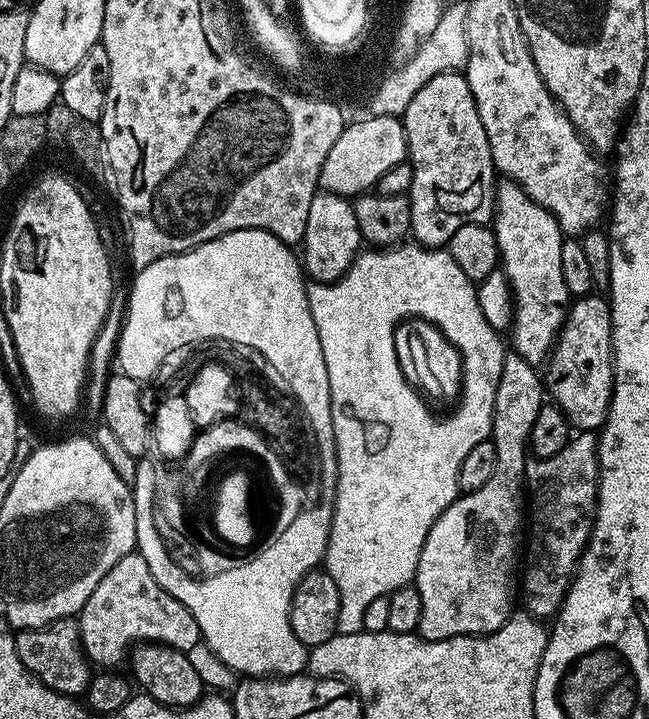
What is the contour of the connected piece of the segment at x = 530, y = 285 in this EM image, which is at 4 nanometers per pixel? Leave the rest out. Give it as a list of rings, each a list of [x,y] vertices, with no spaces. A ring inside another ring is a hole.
[[[507,178],[501,179],[496,185],[494,231],[496,245],[500,251],[499,267],[512,287],[514,319],[510,329],[510,337],[512,336],[510,348],[515,355],[530,362],[532,368],[539,369],[541,366],[547,365],[548,357],[552,355],[552,347],[556,345],[556,338],[560,334],[560,327],[568,317],[570,297],[566,290],[566,281],[562,279],[562,242],[566,236],[561,232],[554,214],[550,214],[550,210],[538,206],[538,202],[534,202],[534,198],[525,194],[522,186],[518,186]]]

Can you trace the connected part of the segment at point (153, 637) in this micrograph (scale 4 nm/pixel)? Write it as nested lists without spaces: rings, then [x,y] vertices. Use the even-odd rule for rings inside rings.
[[[135,550],[118,558],[118,562],[114,562],[114,566],[106,570],[106,578],[102,578],[102,582],[94,586],[94,594],[86,598],[86,606],[82,606],[78,614],[78,623],[80,625],[80,645],[84,647],[84,655],[93,665],[100,664],[96,666],[104,670],[115,669],[120,666],[116,664],[122,663],[123,660],[125,663],[130,649],[141,642],[165,644],[168,648],[191,653],[192,647],[196,643],[199,645],[202,640],[198,622],[194,622],[194,614],[190,614],[190,610],[186,610],[186,606],[182,606],[178,598],[166,594],[166,590],[162,590],[162,586],[154,582],[154,574],[150,574],[150,566],[146,566],[146,558],[142,558]]]

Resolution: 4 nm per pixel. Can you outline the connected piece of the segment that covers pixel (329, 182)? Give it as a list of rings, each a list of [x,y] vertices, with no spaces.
[[[374,116],[363,118],[349,123],[338,134],[338,142],[330,149],[330,154],[326,154],[326,162],[322,162],[322,174],[320,175],[320,188],[325,192],[332,192],[347,198],[355,198],[369,190],[375,189],[379,185],[382,174],[386,174],[394,166],[405,163],[408,154],[408,143],[404,133],[403,119],[394,116]]]

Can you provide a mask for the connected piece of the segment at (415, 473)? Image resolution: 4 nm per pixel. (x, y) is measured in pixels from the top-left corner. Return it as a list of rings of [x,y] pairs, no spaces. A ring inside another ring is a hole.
[[[404,242],[399,246],[393,246],[391,248],[385,248],[383,250],[364,250],[357,255],[349,269],[346,270],[343,277],[340,280],[334,281],[332,284],[321,284],[313,283],[308,288],[308,305],[310,306],[310,314],[314,318],[314,326],[318,330],[318,338],[322,342],[322,354],[326,358],[326,374],[330,378],[330,398],[332,399],[332,417],[334,418],[334,438],[336,439],[336,465],[338,466],[338,474],[336,475],[336,501],[332,504],[332,525],[330,526],[330,538],[328,539],[328,545],[326,546],[326,554],[322,561],[323,567],[330,574],[330,578],[334,578],[334,586],[338,586],[338,598],[340,599],[340,605],[338,606],[338,626],[336,627],[337,632],[342,634],[354,634],[355,632],[364,631],[364,623],[362,622],[362,614],[366,614],[366,606],[370,606],[370,602],[374,602],[374,598],[382,598],[383,596],[389,596],[394,590],[399,588],[409,587],[416,579],[416,567],[418,566],[418,558],[422,554],[422,546],[426,542],[426,534],[430,534],[430,530],[434,526],[434,522],[444,511],[448,509],[452,503],[455,502],[460,487],[458,486],[458,470],[462,470],[462,461],[466,458],[466,454],[470,454],[470,450],[474,450],[474,446],[478,446],[478,442],[489,439],[492,435],[492,411],[494,410],[494,394],[498,390],[498,378],[502,378],[502,362],[506,355],[506,344],[502,341],[501,333],[496,331],[494,326],[490,326],[490,322],[486,322],[485,316],[482,314],[482,306],[478,306],[478,294],[476,293],[477,285],[470,278],[466,278],[466,274],[462,274],[461,268],[458,266],[458,262],[454,262],[452,255],[448,253],[444,248],[425,248],[423,244],[415,242]],[[409,318],[419,318],[430,322],[438,330],[442,330],[442,334],[446,334],[446,338],[456,348],[460,349],[460,357],[462,358],[462,366],[464,367],[464,383],[460,386],[460,394],[458,399],[455,401],[453,410],[449,416],[435,416],[430,409],[427,408],[429,405],[426,403],[425,397],[421,393],[417,392],[407,380],[404,379],[402,370],[400,369],[400,363],[396,357],[396,326],[402,320]]]

